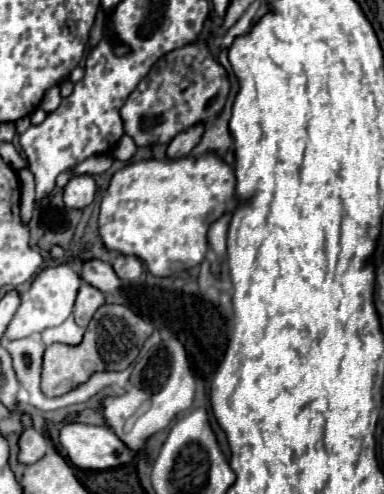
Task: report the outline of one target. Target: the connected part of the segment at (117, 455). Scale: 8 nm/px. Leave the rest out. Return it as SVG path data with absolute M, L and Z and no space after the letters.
M64 424L60 444L70 462L84 470L108 470L112 466L124 466L134 458L108 426Z

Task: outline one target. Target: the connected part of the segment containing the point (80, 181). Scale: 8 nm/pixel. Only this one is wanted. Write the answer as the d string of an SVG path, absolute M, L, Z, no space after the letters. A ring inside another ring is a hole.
M74 176L64 188L64 204L68 208L86 208L96 198L96 182L92 176Z

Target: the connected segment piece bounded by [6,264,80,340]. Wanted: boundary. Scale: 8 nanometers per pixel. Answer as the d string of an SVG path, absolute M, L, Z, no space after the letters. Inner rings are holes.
M58 264L58 266L46 266L44 270L40 270L36 274L36 278L32 280L28 292L22 296L20 308L16 310L8 330L6 330L6 338L14 340L14 338L26 338L32 336L36 332L42 332L46 328L58 326L62 324L74 306L74 298L76 292L80 288L80 276L76 270L72 270L68 264Z

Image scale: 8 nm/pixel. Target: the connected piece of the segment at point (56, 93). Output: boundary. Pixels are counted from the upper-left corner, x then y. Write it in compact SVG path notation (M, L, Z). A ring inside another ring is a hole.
M61 84L52 87L42 99L41 108L47 113L56 110L62 101L62 97L60 95L60 86Z

